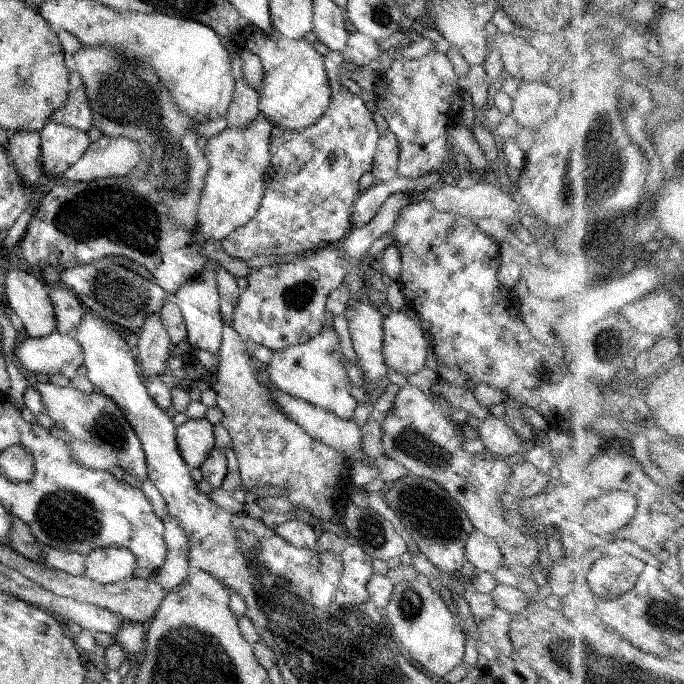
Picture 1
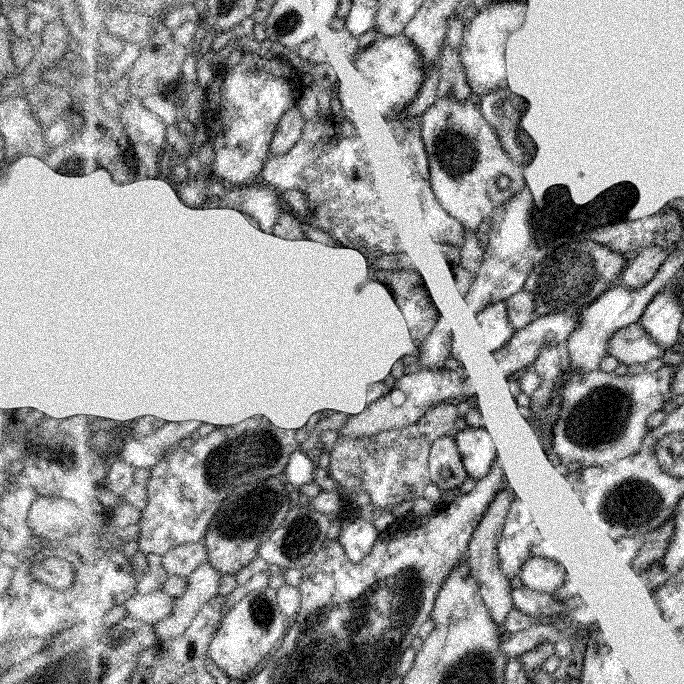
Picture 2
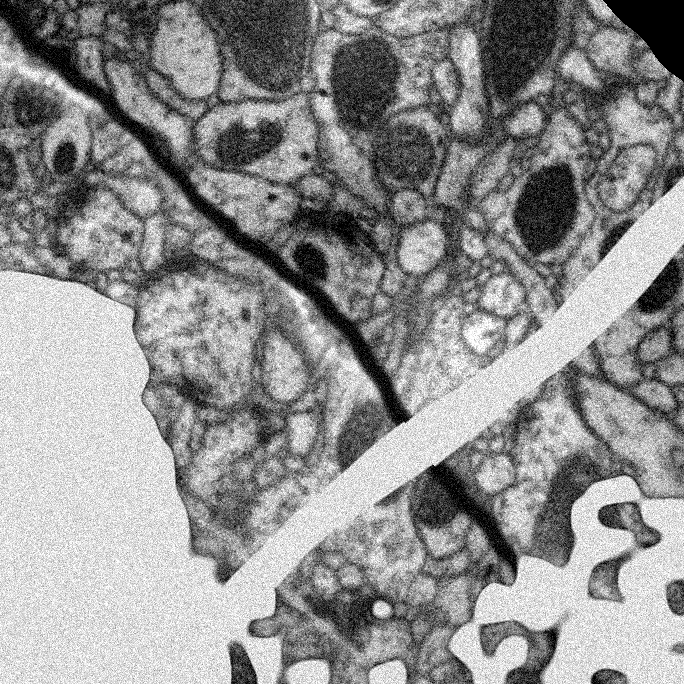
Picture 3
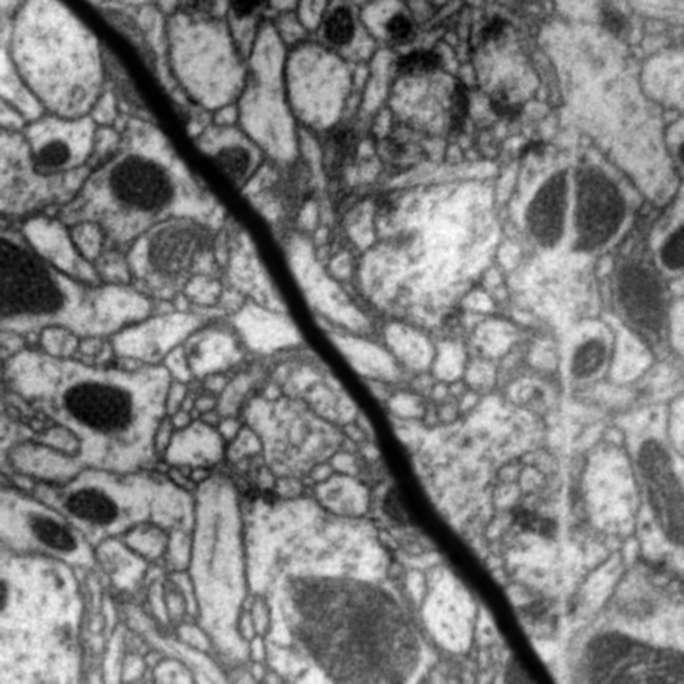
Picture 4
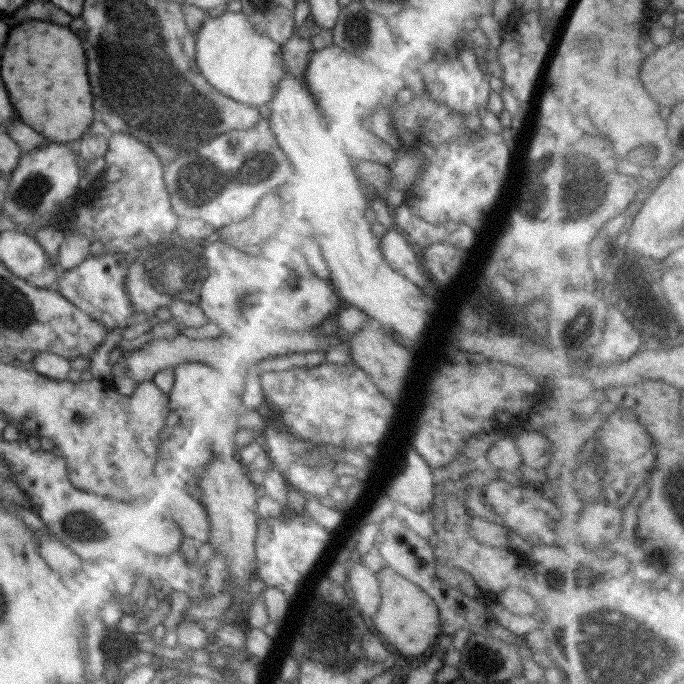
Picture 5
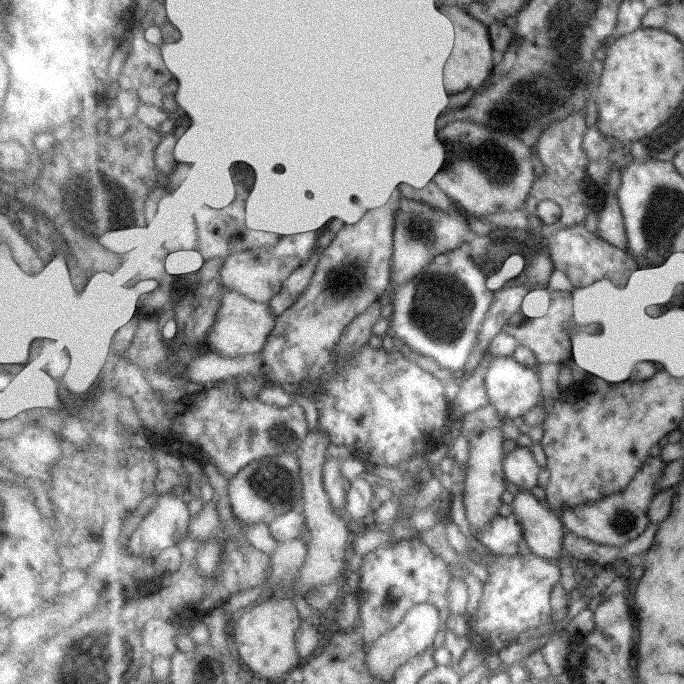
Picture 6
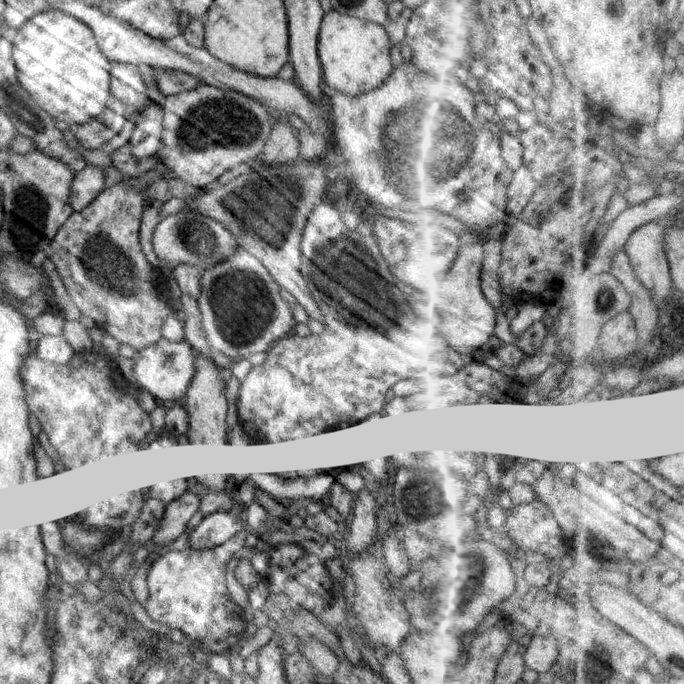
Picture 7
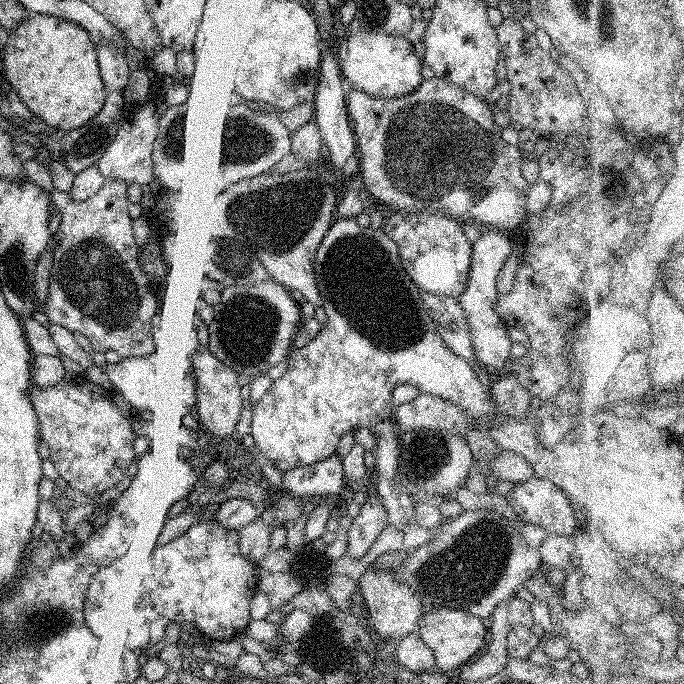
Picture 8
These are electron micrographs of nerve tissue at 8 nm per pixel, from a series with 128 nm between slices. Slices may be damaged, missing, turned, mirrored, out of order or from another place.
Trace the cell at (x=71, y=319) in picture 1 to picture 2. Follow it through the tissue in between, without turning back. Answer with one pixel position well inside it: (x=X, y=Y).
(x=636, y=273)

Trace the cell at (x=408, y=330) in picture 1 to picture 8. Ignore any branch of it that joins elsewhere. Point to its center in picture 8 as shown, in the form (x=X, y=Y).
(x=491, y=346)

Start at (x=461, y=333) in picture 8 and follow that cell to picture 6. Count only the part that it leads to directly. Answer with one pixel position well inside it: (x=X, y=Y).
(x=297, y=282)

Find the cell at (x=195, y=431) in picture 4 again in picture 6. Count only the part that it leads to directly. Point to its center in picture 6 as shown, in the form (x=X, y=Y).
(x=520, y=467)

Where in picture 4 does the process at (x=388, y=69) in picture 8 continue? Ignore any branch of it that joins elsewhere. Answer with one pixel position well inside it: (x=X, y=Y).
(x=319, y=83)

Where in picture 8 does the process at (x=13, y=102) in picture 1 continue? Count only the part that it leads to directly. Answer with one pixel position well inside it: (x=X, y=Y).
(x=52, y=65)

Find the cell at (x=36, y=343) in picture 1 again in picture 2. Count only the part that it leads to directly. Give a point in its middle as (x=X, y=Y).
(x=630, y=346)

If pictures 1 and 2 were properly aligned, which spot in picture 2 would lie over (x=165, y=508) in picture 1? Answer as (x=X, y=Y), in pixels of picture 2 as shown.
(x=498, y=519)

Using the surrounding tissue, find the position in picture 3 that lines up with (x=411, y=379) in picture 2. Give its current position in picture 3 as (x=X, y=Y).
(x=400, y=308)

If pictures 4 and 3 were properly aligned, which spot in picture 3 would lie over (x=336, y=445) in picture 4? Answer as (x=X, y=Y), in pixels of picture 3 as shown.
(x=417, y=402)

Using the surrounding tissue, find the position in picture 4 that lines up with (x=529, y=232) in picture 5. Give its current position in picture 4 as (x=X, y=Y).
(x=545, y=262)

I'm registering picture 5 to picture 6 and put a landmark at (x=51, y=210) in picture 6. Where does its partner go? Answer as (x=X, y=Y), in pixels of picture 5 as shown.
(x=606, y=197)

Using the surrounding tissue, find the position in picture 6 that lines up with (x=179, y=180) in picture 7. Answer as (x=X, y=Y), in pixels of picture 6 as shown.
(x=508, y=201)

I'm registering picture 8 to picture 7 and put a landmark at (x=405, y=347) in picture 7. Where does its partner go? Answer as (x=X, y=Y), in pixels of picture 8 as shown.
(x=412, y=346)

